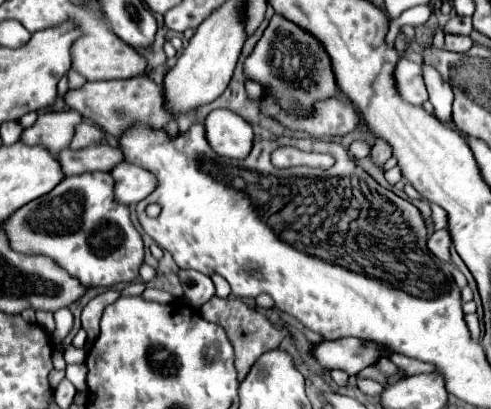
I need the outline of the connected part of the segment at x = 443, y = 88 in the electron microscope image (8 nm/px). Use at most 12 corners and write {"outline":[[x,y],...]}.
{"outline":[[422,63],[434,115],[452,119],[452,87]]}

